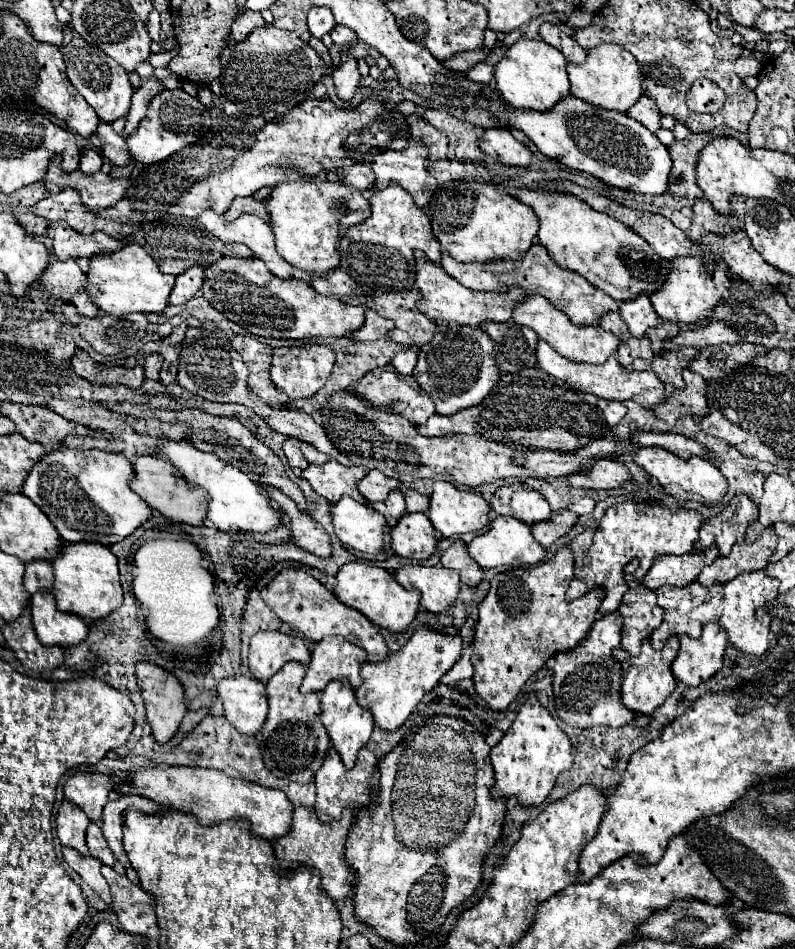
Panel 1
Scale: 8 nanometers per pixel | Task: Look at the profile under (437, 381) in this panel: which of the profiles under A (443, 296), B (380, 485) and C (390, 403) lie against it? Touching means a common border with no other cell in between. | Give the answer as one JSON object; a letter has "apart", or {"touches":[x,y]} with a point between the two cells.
{"A":{"touches":[466,325]},"B":"apart","C":{"touches":[424,392]}}

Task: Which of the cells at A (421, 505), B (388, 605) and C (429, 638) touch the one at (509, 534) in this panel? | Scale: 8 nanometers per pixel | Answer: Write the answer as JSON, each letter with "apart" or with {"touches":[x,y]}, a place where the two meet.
{"A":"apart","B":"apart","C":"apart"}

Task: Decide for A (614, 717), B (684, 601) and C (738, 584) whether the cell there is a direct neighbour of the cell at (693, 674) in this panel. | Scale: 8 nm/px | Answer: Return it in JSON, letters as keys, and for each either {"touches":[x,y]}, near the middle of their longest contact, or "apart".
{"A":"apart","B":{"touches":[692,637]},"C":{"touches":[721,627]}}

